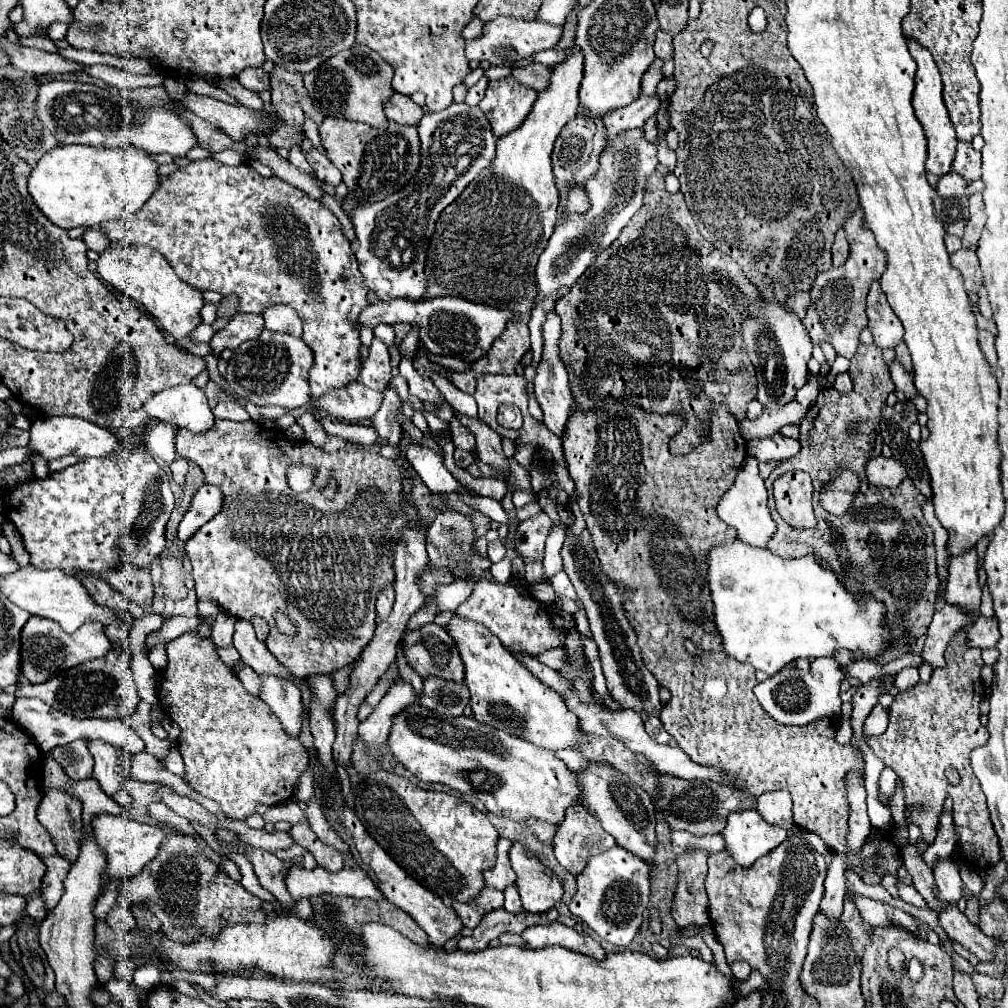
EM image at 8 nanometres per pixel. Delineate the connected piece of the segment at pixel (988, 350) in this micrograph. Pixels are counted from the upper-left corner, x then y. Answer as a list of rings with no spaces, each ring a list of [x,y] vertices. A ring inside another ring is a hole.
[[[978,329],[978,343],[986,355],[986,359],[990,361],[990,365],[996,369],[996,349],[994,349],[994,335],[990,331]]]

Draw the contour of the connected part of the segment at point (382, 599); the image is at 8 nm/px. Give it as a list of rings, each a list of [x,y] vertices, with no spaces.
[[[394,585],[386,587],[380,595],[378,595],[378,601],[376,601],[376,611],[378,611],[378,617],[386,619],[392,611],[392,603],[394,603]]]

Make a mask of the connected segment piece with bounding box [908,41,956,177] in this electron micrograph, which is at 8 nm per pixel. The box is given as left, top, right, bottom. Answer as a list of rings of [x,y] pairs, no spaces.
[[[908,41],[908,49],[910,49],[910,55],[914,57],[914,61],[918,63],[916,87],[914,87],[912,105],[914,105],[916,117],[918,117],[918,121],[922,123],[924,133],[926,133],[926,139],[928,139],[926,171],[934,173],[936,177],[942,177],[942,175],[950,173],[950,169],[952,169],[954,151],[956,151],[956,131],[954,131],[954,127],[952,127],[952,121],[948,119],[948,111],[946,111],[944,101],[942,101],[942,79],[940,79],[938,67],[936,67],[930,51],[924,49],[922,45],[918,45],[916,41]]]

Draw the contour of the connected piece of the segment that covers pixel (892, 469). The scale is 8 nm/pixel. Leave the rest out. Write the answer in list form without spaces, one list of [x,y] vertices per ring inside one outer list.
[[[882,455],[868,461],[866,471],[868,471],[866,473],[868,483],[876,487],[896,487],[906,479],[906,473],[908,473],[900,461],[896,461],[894,457],[882,457]]]

